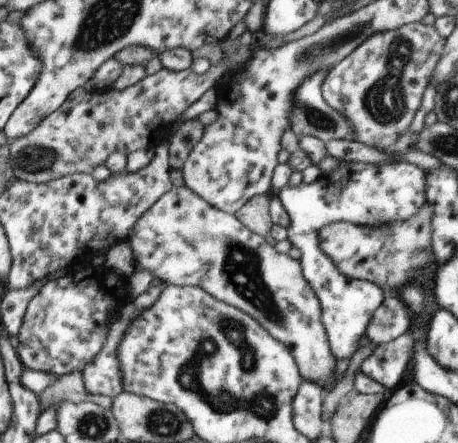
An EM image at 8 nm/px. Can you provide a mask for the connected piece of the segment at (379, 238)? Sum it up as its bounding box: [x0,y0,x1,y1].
[318,202,435,291]

